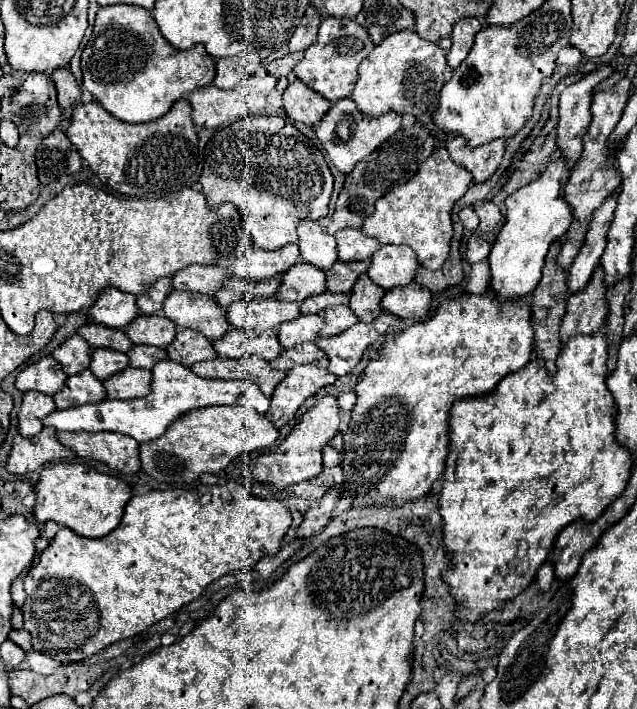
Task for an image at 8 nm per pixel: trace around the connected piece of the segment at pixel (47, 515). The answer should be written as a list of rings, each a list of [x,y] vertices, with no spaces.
[[[56,463],[42,469],[36,485],[36,521],[56,521],[82,537],[104,537],[118,527],[132,489],[120,477],[100,473],[86,463]]]

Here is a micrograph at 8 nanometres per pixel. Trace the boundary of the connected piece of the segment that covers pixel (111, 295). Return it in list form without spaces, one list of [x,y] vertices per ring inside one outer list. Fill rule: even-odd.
[[[104,289],[92,307],[88,307],[88,317],[104,327],[120,329],[126,327],[136,315],[136,297],[120,289]]]

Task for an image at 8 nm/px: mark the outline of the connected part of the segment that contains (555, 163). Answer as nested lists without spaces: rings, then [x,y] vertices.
[[[552,159],[544,173],[506,197],[506,223],[490,251],[490,285],[500,299],[522,299],[536,289],[540,281],[548,247],[560,239],[572,223],[572,207],[564,199],[564,185],[572,175],[566,159]]]

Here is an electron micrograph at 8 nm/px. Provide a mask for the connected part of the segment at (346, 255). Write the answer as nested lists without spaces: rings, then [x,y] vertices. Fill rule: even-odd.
[[[344,229],[334,233],[338,243],[338,259],[348,261],[364,261],[370,259],[374,251],[380,249],[380,243],[368,235],[364,235],[360,229]]]

